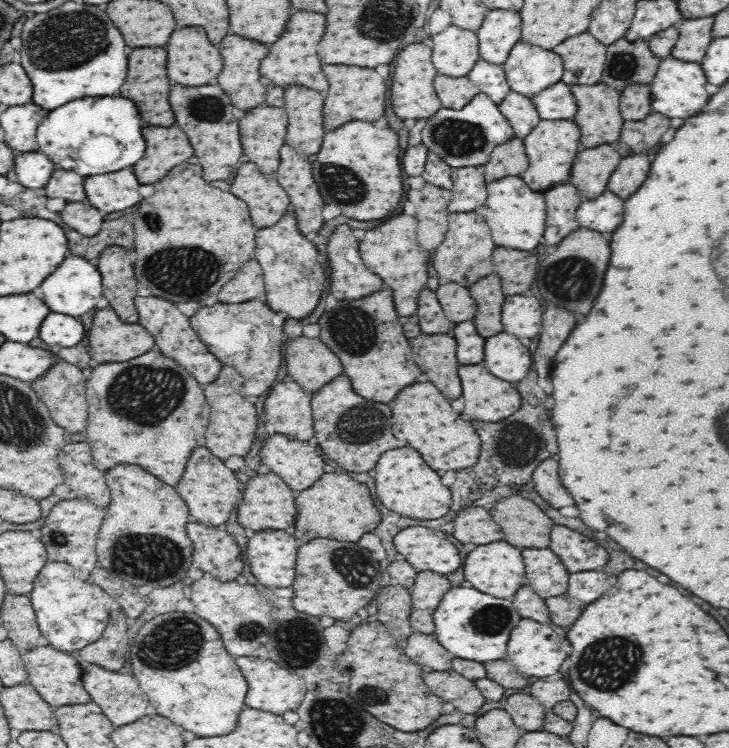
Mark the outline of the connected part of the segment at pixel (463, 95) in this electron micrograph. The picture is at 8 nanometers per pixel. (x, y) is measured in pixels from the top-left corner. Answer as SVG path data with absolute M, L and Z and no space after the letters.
M437 74L434 88L441 105L451 109L461 109L480 92L480 89L467 76L460 78Z

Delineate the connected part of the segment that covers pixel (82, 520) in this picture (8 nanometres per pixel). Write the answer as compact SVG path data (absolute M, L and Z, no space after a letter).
M87 498L64 499L57 502L40 528L39 539L46 547L47 560L71 564L72 568L75 568L76 575L86 581L93 568L98 566L96 536L98 536L104 516L106 516L106 510L96 506Z

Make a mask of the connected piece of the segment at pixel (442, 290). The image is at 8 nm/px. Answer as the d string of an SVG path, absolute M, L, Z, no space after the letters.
M446 282L436 290L442 310L453 324L472 320L476 316L476 301L464 285Z

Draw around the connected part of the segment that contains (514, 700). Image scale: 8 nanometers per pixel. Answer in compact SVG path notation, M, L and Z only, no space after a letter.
M512 694L496 706L510 712L516 726L520 726L525 732L540 731L547 713L544 706L531 694Z

